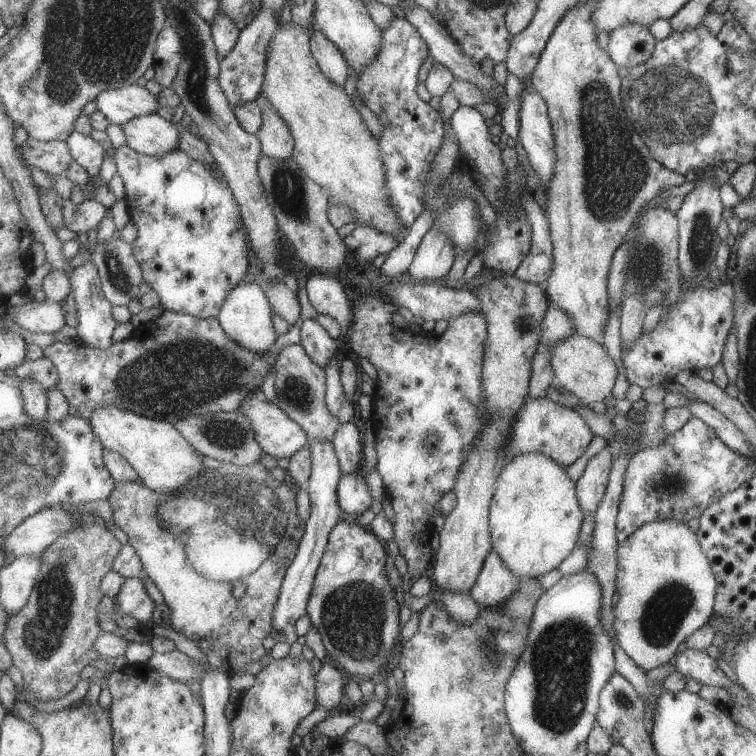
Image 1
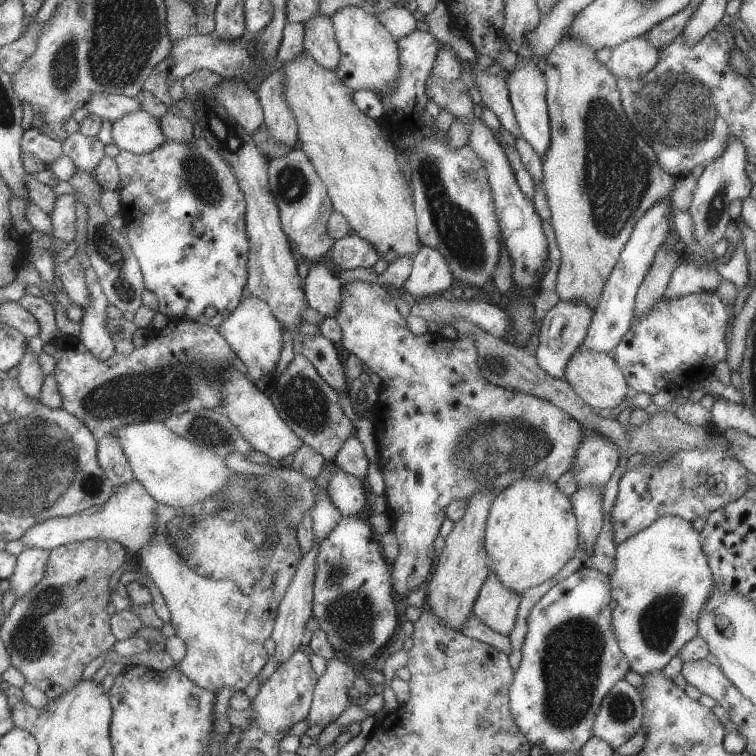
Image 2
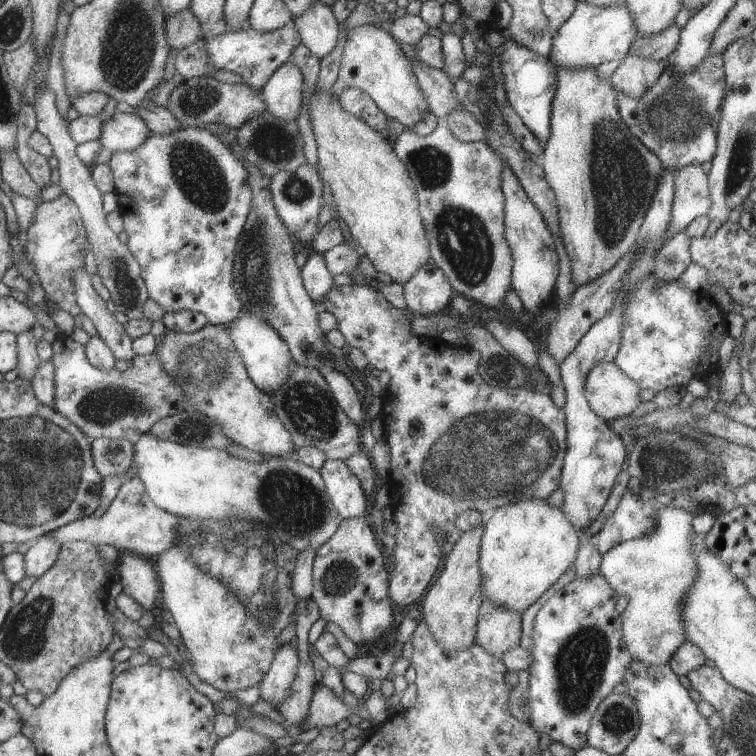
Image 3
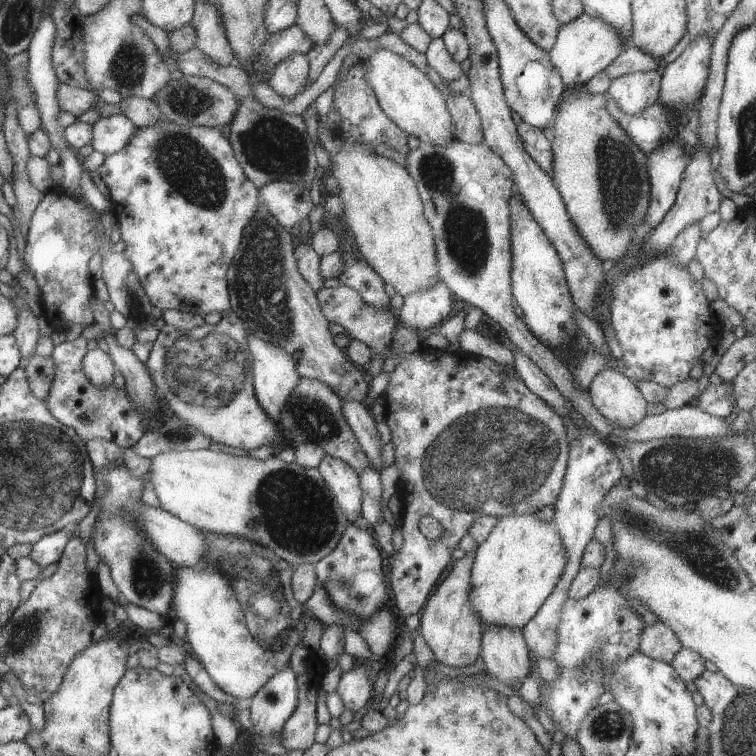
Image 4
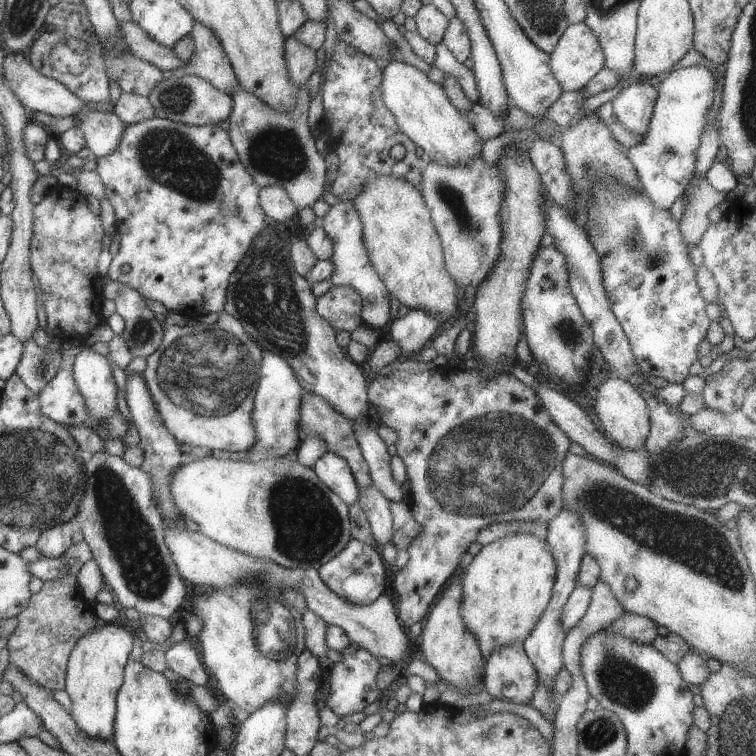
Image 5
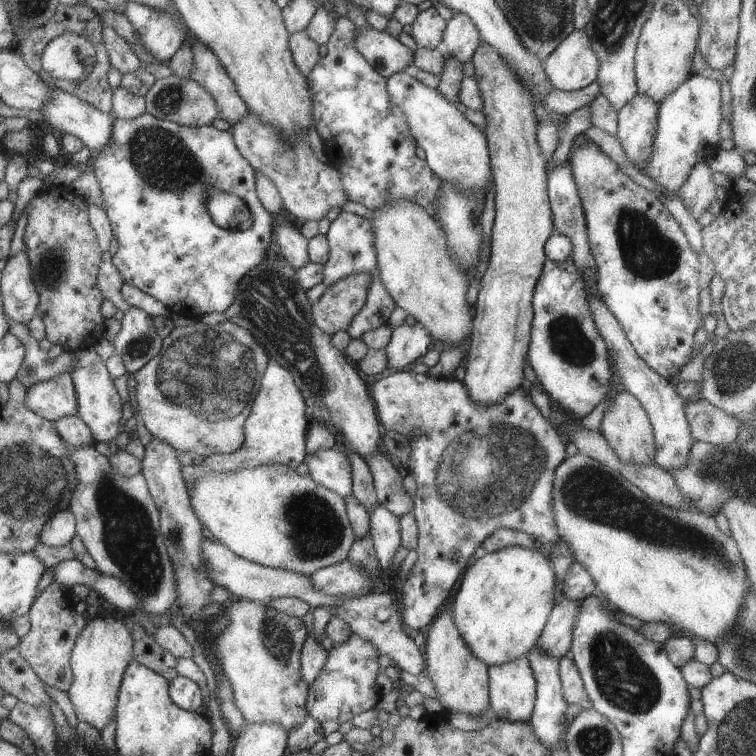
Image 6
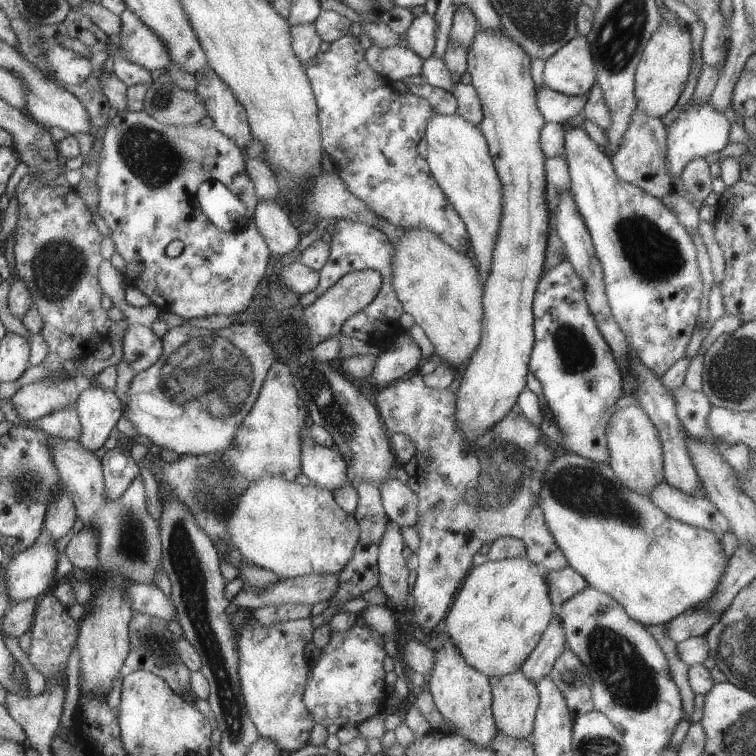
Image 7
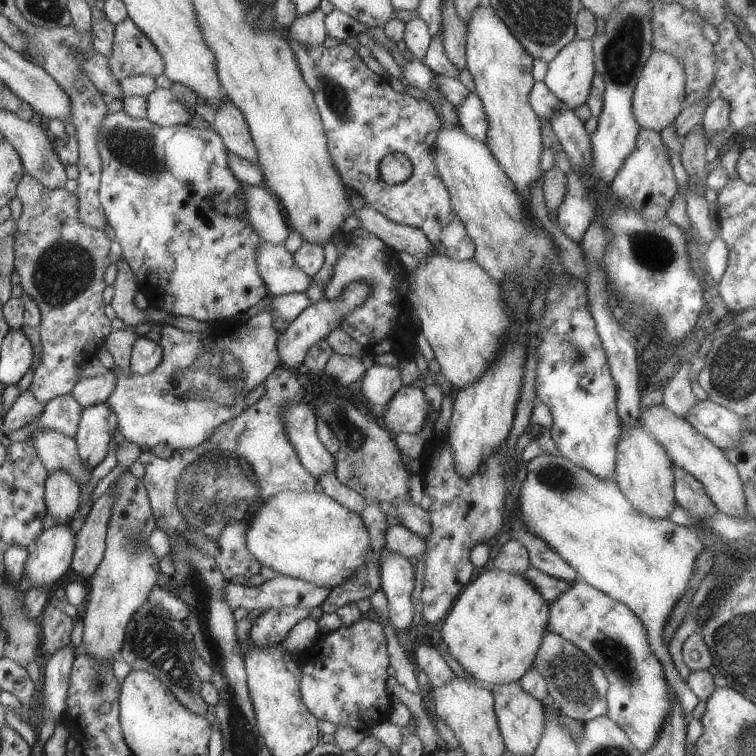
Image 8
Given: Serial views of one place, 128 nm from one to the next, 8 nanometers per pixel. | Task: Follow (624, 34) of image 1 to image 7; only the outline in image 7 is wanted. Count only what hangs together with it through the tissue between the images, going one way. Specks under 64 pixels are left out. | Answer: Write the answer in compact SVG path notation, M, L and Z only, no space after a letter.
M637 108L624 138L618 152L611 158L618 178L660 200L674 192L674 180L667 161L667 129L662 120L648 116Z

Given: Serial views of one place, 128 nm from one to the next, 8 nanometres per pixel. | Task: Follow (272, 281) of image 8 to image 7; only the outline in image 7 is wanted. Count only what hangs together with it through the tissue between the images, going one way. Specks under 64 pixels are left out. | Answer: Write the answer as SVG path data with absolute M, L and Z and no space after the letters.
M296 260L274 273L274 276L281 285L301 295L316 290L320 273Z

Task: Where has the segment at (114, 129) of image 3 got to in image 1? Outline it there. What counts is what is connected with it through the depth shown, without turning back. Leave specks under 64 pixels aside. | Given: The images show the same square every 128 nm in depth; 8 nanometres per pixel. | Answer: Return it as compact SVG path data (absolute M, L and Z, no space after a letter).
M151 112L128 120L121 125L126 145L141 155L162 156L179 146L179 128Z

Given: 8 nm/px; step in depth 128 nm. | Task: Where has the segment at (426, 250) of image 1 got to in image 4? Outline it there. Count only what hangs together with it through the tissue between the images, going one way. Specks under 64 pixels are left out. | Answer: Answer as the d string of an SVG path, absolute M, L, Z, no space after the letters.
M440 281L431 289L408 295L396 317L400 326L422 332L446 321L456 307L452 302L454 298L444 281Z

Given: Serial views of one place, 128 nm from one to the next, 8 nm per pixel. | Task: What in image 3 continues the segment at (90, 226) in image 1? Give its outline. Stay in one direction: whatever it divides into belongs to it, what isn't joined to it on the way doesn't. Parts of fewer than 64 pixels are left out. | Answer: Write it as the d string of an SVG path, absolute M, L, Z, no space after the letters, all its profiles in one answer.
M66 195L58 196L56 200L42 201L36 208L33 224L24 232L27 239L23 243L26 257L34 266L39 278L39 284L46 291L50 302L73 316L81 313L72 286L72 274L85 266L85 257L80 255L85 249L88 252L85 225L82 221L78 206Z

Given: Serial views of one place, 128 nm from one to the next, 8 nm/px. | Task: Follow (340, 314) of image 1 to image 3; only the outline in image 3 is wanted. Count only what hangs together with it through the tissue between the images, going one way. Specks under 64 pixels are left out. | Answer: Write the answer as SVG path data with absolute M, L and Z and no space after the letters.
M314 253L301 268L301 276L306 292L320 306L322 298L335 286L334 276L330 274L323 255Z

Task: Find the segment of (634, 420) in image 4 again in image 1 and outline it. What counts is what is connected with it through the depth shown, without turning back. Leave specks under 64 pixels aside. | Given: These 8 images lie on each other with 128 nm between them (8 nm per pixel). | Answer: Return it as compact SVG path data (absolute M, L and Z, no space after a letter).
M576 333L574 336L559 340L552 347L551 365L554 369L554 381L564 390L576 395L582 402L605 402L612 398L612 389L618 371L614 360L601 342Z

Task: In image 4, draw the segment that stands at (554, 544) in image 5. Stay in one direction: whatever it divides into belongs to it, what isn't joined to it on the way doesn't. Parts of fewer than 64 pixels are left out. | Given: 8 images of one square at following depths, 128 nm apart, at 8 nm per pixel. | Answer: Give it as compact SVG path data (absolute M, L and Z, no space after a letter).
M576 426L580 431L581 437L578 440L569 444L569 461L567 462L567 473L564 477L564 484L557 498L556 504L553 506L554 516L553 524L558 531L561 538L561 543L565 546L565 559L563 575L560 576L558 584L554 587L551 595L544 601L541 609L536 613L536 616L528 622L526 626L523 626L522 632L529 648L530 652L534 654L536 659L548 659L555 653L558 644L559 624L561 619L561 610L565 600L568 598L568 591L570 585L575 581L576 575L581 569L581 560L583 559L585 548L590 544L590 541L594 539L594 528L598 524L599 514L597 513L597 506L604 498L604 495L622 478L622 466L618 461L618 458L614 455L614 452L610 449L610 446L605 443L606 440L600 441L600 438L596 434L588 434L580 426Z

